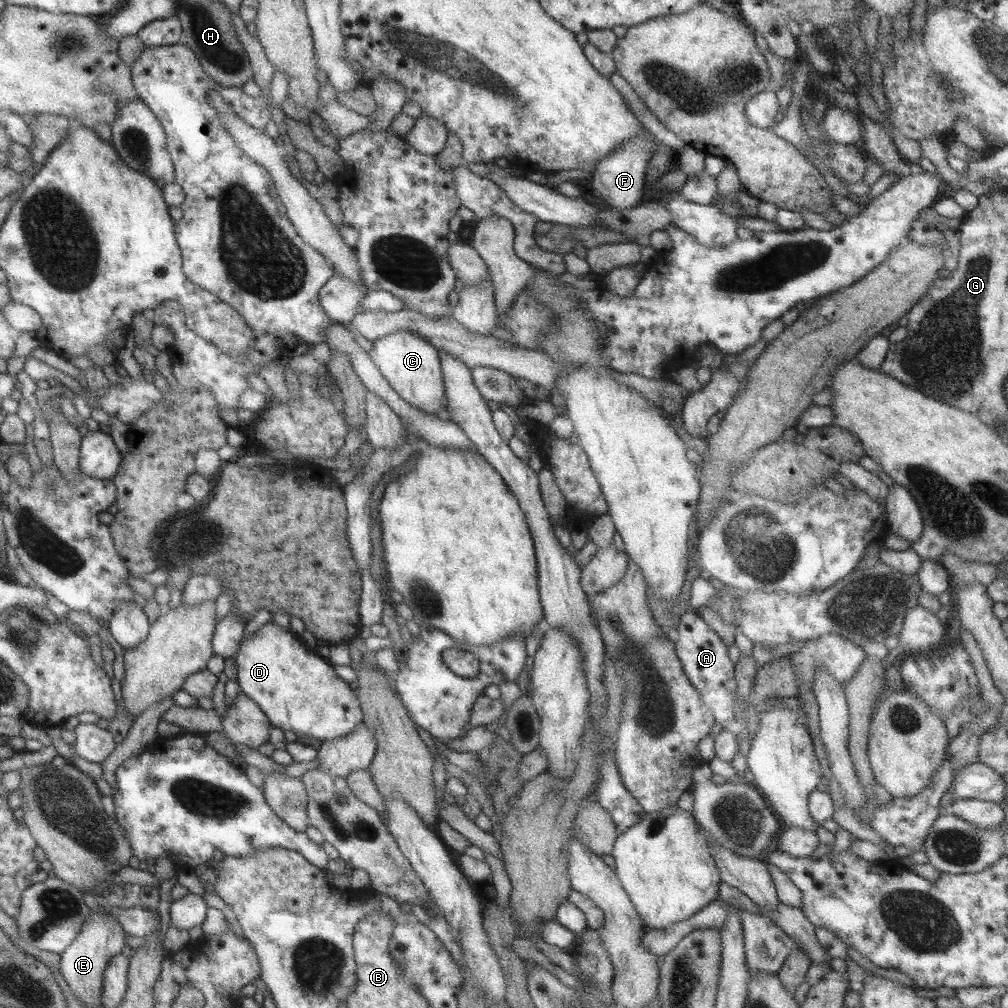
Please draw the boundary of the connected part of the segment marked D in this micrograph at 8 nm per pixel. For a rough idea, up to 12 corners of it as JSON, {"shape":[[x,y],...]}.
{"shape":[[295,633],[234,655],[242,692],[284,733],[326,742],[364,721],[357,692]]}

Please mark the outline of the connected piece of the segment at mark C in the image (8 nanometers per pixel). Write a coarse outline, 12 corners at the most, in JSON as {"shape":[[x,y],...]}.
{"shape":[[417,332],[369,352],[390,386],[434,415],[445,404],[439,350]]}

